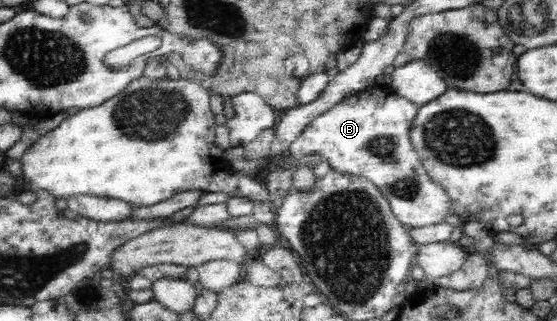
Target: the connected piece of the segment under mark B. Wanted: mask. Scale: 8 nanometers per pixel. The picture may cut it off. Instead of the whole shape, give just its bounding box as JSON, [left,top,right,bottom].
[290,85,453,229]

